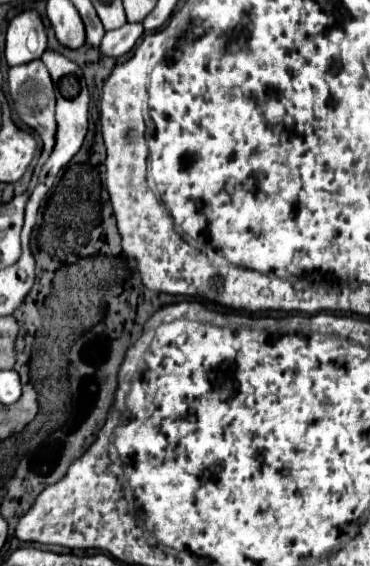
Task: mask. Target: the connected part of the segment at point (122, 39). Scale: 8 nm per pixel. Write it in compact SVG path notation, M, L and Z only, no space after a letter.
M126 23L104 35L100 43L100 51L110 57L120 57L134 47L134 43L138 41L138 37L142 37L142 33L144 33L142 23Z

